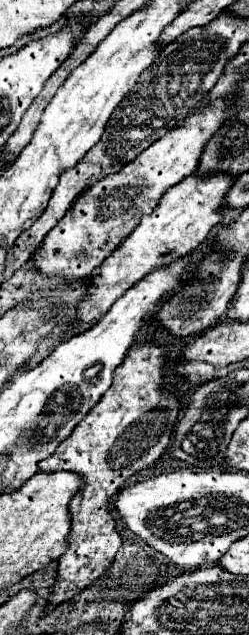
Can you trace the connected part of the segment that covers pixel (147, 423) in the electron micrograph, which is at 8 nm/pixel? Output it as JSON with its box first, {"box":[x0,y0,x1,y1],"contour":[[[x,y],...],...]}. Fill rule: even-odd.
{"box":[40,341,180,605],"contour":[[[148,341],[132,345],[124,365],[120,365],[114,373],[112,389],[108,389],[102,401],[94,405],[92,413],[76,425],[68,441],[62,441],[50,457],[40,461],[40,471],[64,469],[86,477],[84,489],[80,489],[78,497],[70,501],[70,545],[60,557],[58,581],[54,585],[50,605],[72,599],[78,591],[104,575],[122,545],[122,537],[116,531],[116,521],[108,505],[126,485],[126,479],[146,467],[152,467],[170,445],[180,413],[180,401],[164,387],[164,359],[166,353],[162,345]]]}

